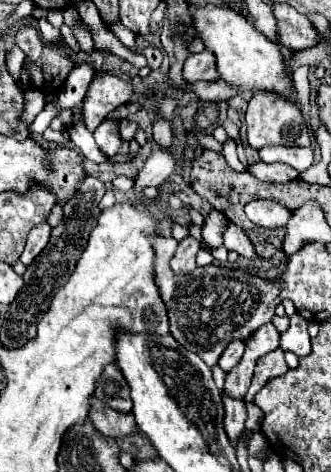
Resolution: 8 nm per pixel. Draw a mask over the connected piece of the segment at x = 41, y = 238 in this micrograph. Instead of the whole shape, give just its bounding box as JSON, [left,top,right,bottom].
[20,222,52,266]

